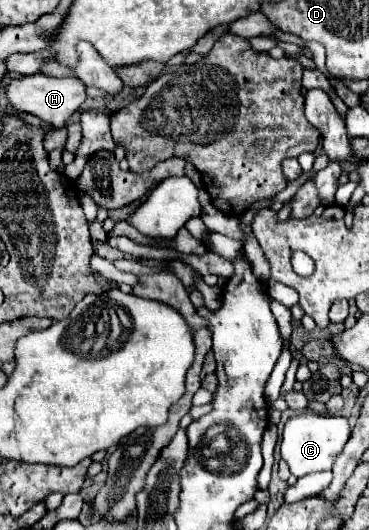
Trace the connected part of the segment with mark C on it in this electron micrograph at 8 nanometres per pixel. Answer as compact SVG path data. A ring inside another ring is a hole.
M302 413L294 415L286 421L282 431L282 443L280 453L282 459L288 463L292 475L304 477L314 471L330 471L336 457L342 453L348 437L350 437L350 421L346 417L330 417L330 415L314 415L314 413Z

